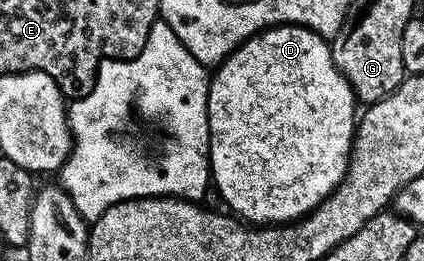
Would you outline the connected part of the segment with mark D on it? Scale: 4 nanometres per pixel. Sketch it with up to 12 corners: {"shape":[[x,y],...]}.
{"shape":[[272,24],[214,67],[211,180],[297,222],[341,184],[355,89]]}

